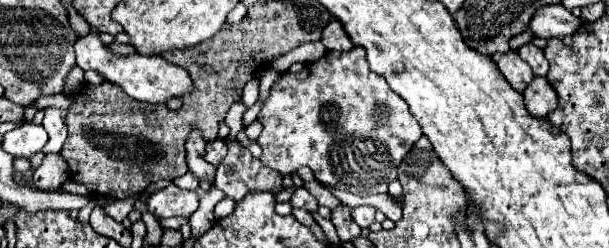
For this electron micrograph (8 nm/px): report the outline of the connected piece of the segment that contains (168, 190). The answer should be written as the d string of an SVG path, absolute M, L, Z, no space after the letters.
M168 184L166 188L154 192L148 200L148 212L156 218L170 218L170 216L184 216L190 218L198 210L198 194L190 190L182 190L176 184Z

